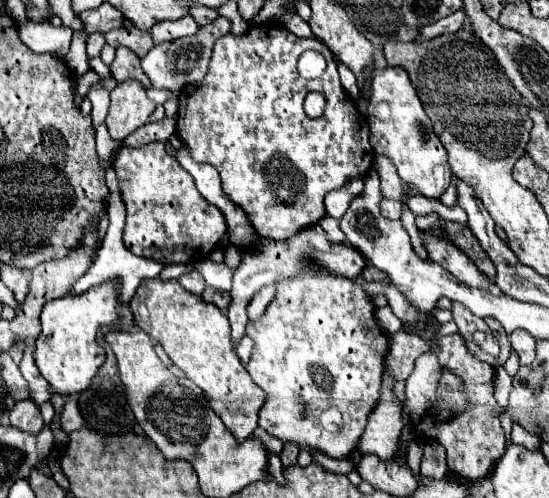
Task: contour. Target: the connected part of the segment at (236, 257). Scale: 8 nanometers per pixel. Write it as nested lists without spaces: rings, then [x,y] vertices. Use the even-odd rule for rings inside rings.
[[[229,243],[225,245],[223,251],[225,251],[225,261],[223,261],[223,263],[225,263],[227,267],[233,267],[233,269],[235,269],[235,267],[241,263],[241,255],[243,255],[243,251],[237,249],[235,245],[229,245]]]

